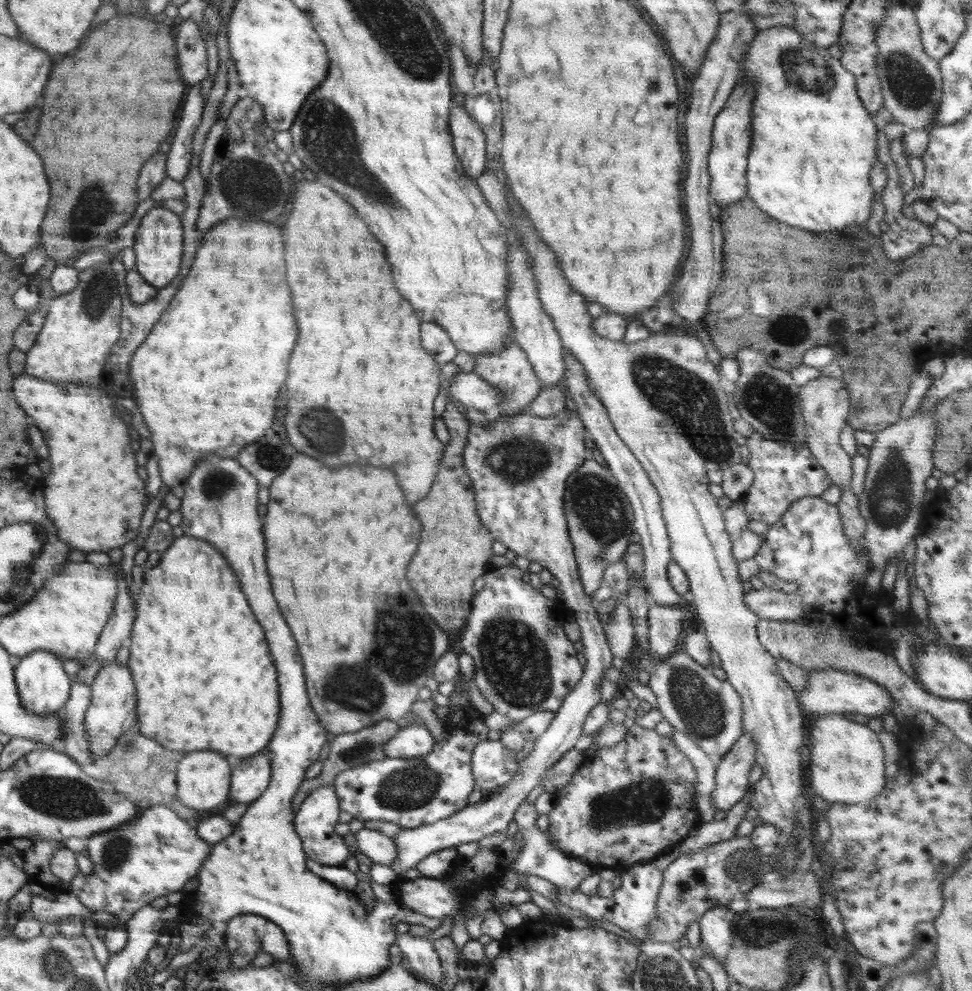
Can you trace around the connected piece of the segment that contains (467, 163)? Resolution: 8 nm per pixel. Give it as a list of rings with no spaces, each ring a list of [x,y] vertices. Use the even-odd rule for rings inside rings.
[[[454,100],[449,114],[449,131],[456,156],[463,164],[463,173],[477,179],[486,169],[486,137],[480,125]]]

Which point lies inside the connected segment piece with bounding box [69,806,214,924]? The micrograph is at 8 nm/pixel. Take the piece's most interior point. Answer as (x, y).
(157, 854)

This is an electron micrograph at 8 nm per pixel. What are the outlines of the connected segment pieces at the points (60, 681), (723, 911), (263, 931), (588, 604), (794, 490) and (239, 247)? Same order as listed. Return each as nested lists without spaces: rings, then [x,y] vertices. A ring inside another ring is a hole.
[[[44,650],[31,652],[30,655],[18,659],[16,665],[16,681],[19,686],[19,696],[28,712],[46,716],[63,710],[70,699],[70,678],[62,670],[62,660],[55,654]]]
[[[715,906],[706,911],[698,920],[701,930],[700,942],[695,946],[683,946],[681,954],[688,961],[699,962],[707,952],[723,965],[732,944],[730,921],[734,916],[727,906]]]
[[[238,915],[226,923],[224,950],[230,955],[229,970],[251,965],[252,960],[262,951],[280,962],[291,957],[289,942],[284,931],[272,920],[258,915]]]
[[[567,409],[546,419],[528,412],[522,412],[520,416],[495,417],[487,427],[470,422],[463,465],[472,481],[480,522],[491,532],[494,541],[502,542],[517,556],[538,562],[550,571],[557,584],[558,600],[572,610],[572,618],[580,626],[587,664],[580,682],[566,695],[554,720],[540,734],[532,752],[520,763],[517,773],[502,792],[468,805],[448,819],[416,829],[402,828],[394,838],[398,860],[393,860],[391,865],[399,876],[433,852],[479,841],[496,832],[507,832],[524,798],[539,785],[545,770],[574,748],[590,710],[601,702],[601,684],[606,671],[613,666],[613,654],[598,619],[596,604],[583,591],[563,509],[566,479],[582,466],[586,454],[584,439],[588,436],[578,414],[569,413]]]
[[[754,431],[745,445],[750,451],[747,465],[754,473],[753,483],[744,494],[748,521],[762,520],[773,525],[793,502],[808,496],[819,497],[831,485],[830,477],[820,467],[806,443],[795,448],[795,445],[770,440]]]
[[[228,218],[226,222],[214,225],[198,241],[200,244],[202,242],[204,244],[199,245],[200,250],[196,252],[196,260],[192,262],[188,274],[180,282],[175,297],[154,324],[148,338],[144,339],[144,342],[139,344],[139,347],[133,352],[129,362],[129,377],[133,382],[134,396],[136,396],[136,410],[142,414],[142,418],[150,430],[150,440],[154,444],[154,452],[160,458],[160,462],[158,462],[160,478],[163,484],[167,484],[168,487],[183,484],[201,458],[215,454],[216,456],[235,459],[245,446],[264,436],[264,432],[274,422],[274,410],[276,410],[274,402],[278,398],[280,386],[286,382],[288,358],[290,358],[292,348],[296,344],[296,338],[298,338],[296,320],[292,316],[290,288],[288,288],[286,276],[284,276],[284,256],[282,256],[284,254],[284,240],[282,240],[282,234],[276,226],[270,226],[266,222],[240,221],[236,218]]]

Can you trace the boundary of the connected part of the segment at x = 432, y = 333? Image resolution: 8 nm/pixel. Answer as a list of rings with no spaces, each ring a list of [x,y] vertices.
[[[422,322],[420,326],[420,336],[422,336],[422,346],[428,350],[430,356],[440,364],[453,360],[458,350],[448,337],[448,334],[433,322]]]

